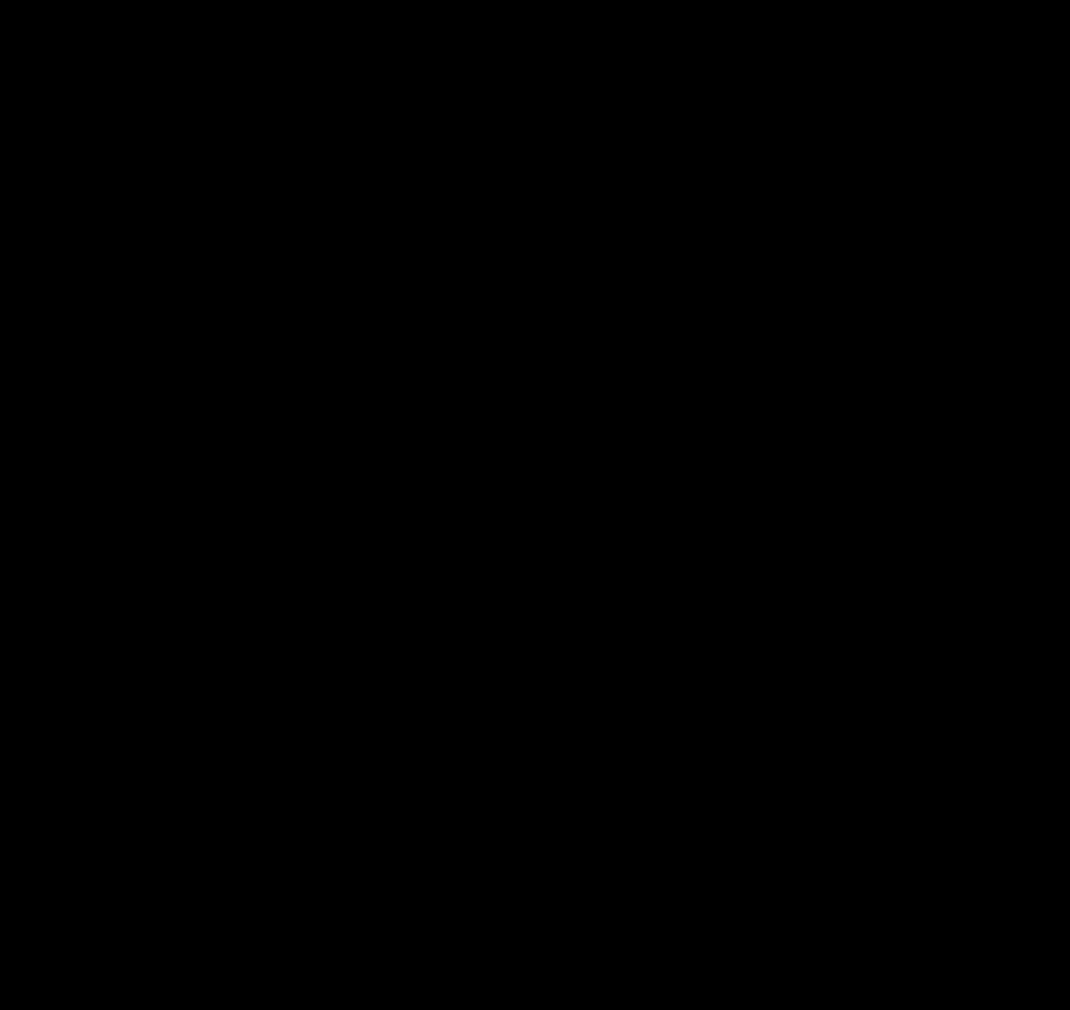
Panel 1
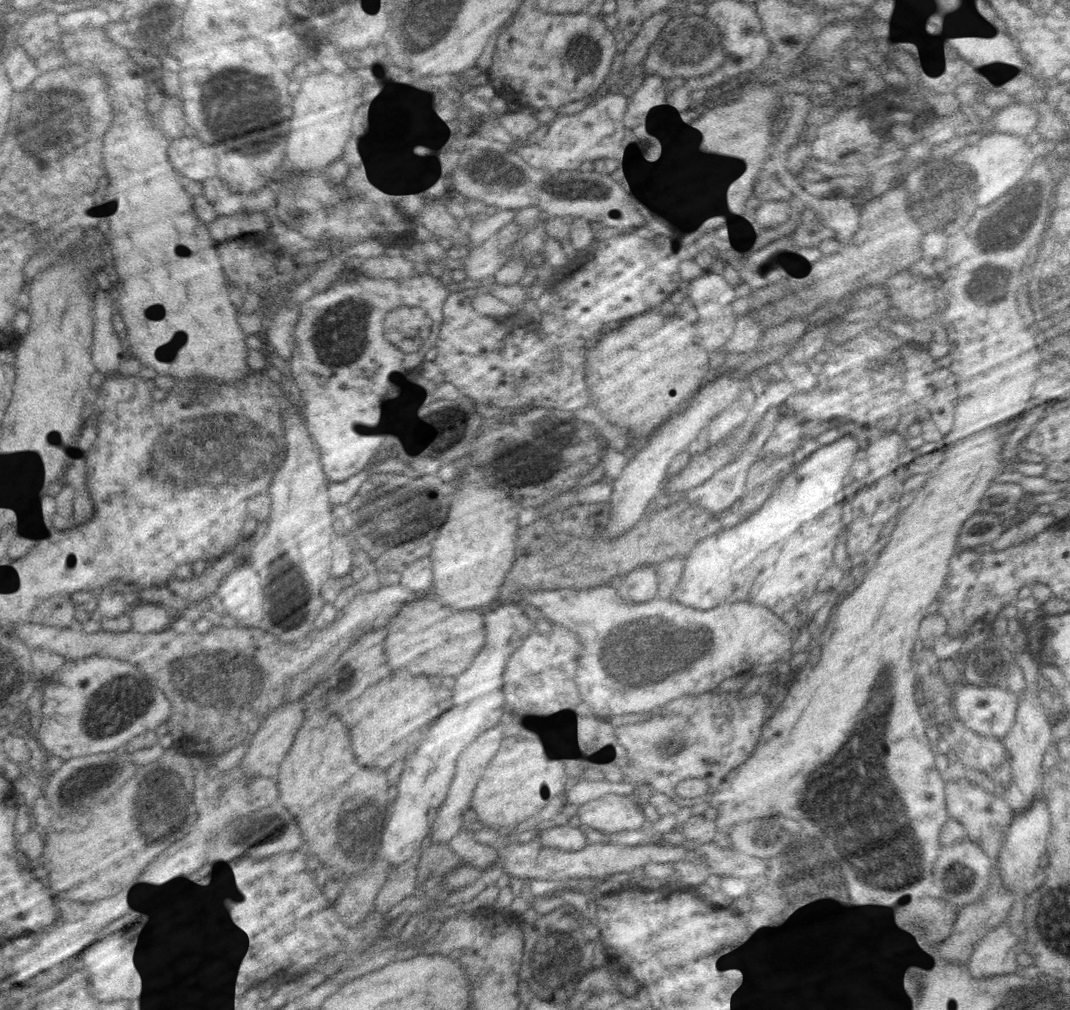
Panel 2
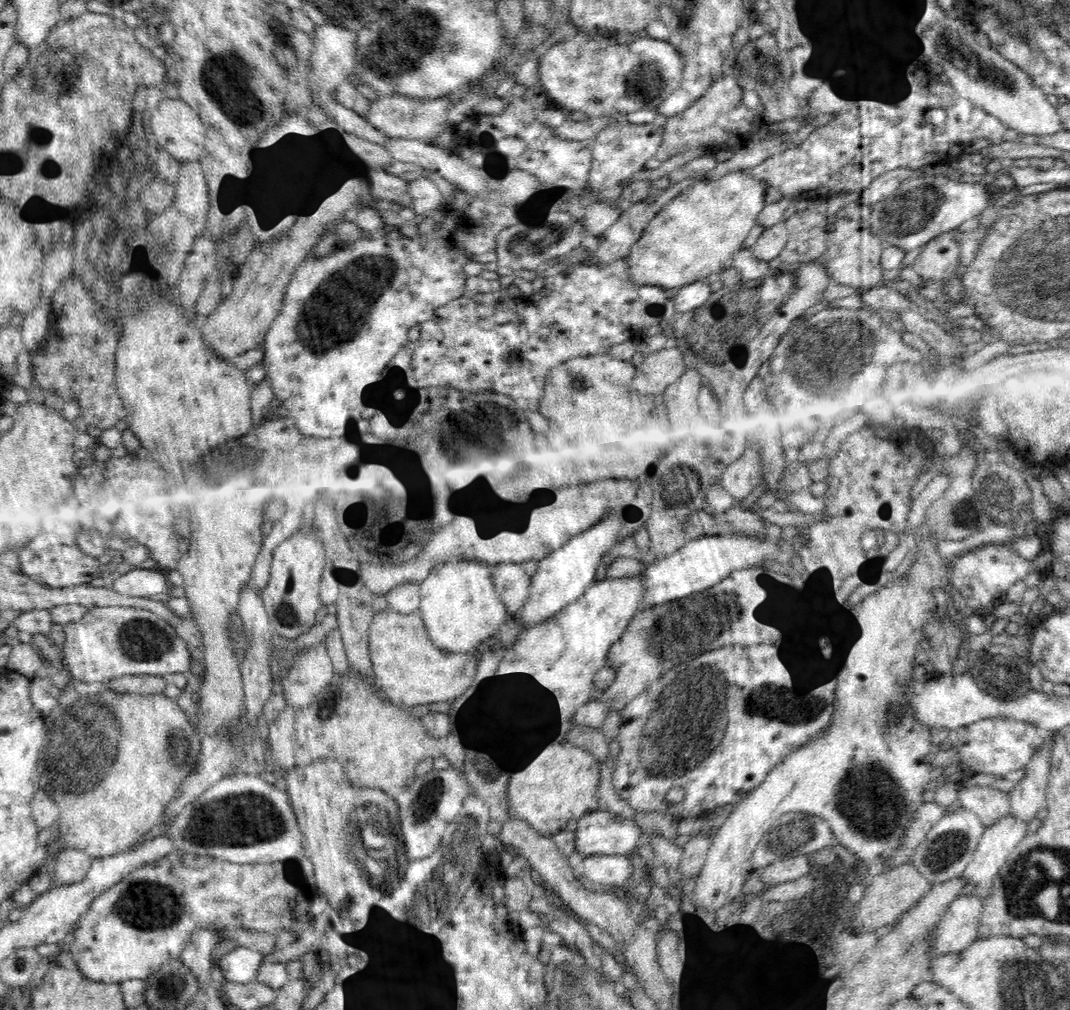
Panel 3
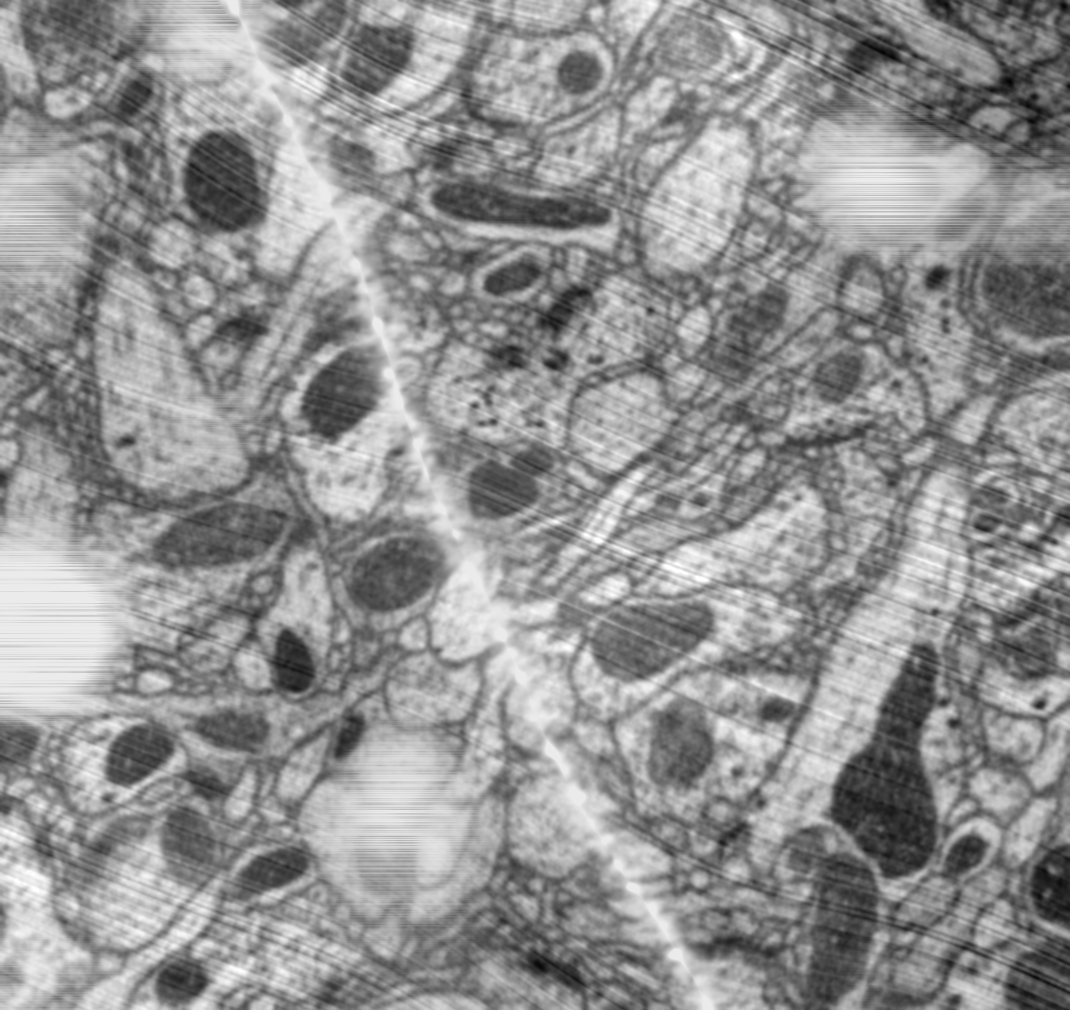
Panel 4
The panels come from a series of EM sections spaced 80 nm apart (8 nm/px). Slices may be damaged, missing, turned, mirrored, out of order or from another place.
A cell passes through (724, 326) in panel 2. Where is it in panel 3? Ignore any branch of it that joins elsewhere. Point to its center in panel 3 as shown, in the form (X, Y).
(660, 369)

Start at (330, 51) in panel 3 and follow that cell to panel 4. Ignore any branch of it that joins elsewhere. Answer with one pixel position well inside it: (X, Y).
(308, 81)

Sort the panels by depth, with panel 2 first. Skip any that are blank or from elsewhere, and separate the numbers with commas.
2, 4, 3

